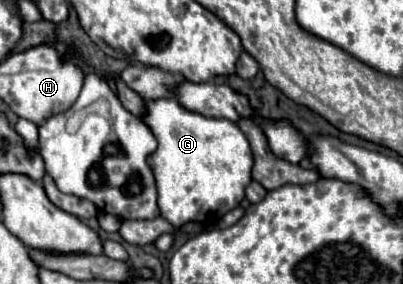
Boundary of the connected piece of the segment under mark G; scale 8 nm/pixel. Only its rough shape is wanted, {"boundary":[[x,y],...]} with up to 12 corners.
{"boundary":[[148,99],[162,217],[216,223],[252,181],[230,119]]}

